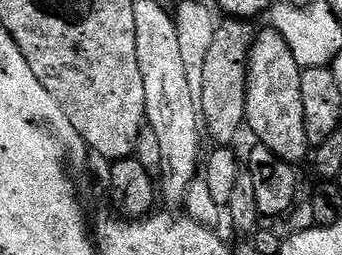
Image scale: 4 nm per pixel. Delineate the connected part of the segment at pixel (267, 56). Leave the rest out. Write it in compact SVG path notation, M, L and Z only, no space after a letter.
M274 28L260 29L255 35L255 43L249 56L247 65L247 95L245 96L245 116L247 117L245 126L249 131L255 133L254 141L260 146L269 148L281 160L292 164L299 164L303 157L308 157L312 149L309 136L305 132L305 104L301 96L301 76L303 70L293 60L293 52L285 44L285 40L279 35Z

